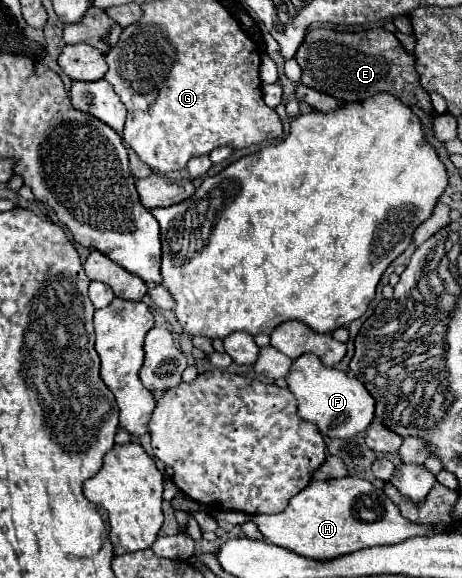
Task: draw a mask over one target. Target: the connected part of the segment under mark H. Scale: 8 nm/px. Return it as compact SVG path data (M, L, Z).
M354 476L334 478L334 480L312 480L310 486L306 486L306 490L302 490L290 500L286 510L282 510L280 514L252 516L252 522L258 526L258 530L264 534L268 542L292 550L310 560L334 560L370 546L392 546L414 536L434 536L444 532L440 524L414 524L402 518L398 508L384 496L382 490L374 488L368 480L354 478Z

